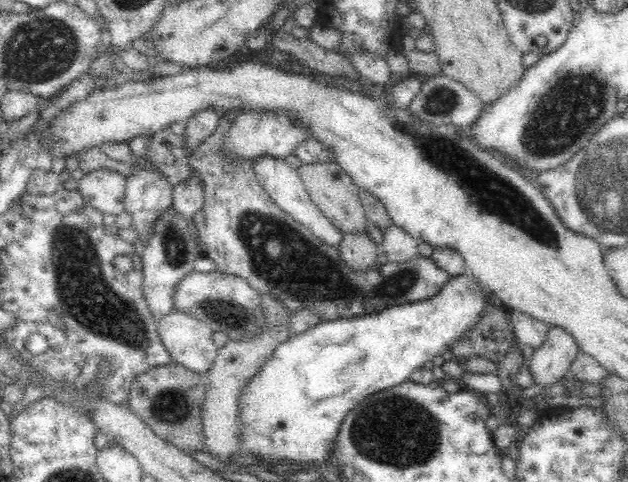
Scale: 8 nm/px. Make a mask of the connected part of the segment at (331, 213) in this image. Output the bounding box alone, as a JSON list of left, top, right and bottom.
[298,162,369,235]

